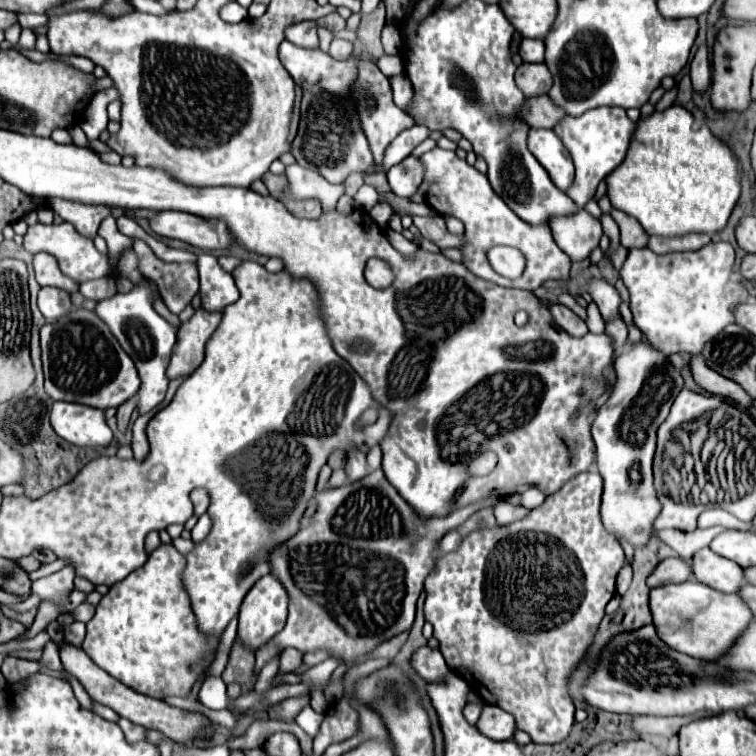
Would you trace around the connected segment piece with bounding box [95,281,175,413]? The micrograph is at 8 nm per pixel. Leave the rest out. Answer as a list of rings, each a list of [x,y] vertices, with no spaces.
[[[141,281],[129,293],[115,293],[113,297],[99,301],[95,313],[109,325],[119,345],[133,359],[141,377],[141,389],[137,393],[139,411],[149,413],[155,405],[159,405],[165,399],[169,383],[167,365],[171,359],[171,349],[175,345],[175,329],[153,309],[153,283]]]

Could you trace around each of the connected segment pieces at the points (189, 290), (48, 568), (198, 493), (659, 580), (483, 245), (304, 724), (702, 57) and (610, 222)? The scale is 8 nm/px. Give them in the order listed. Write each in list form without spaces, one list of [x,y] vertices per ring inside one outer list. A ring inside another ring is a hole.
[[[135,239],[133,251],[139,259],[143,277],[157,283],[161,299],[173,315],[179,315],[191,297],[199,291],[199,275],[195,263],[163,263],[155,257],[145,241]]]
[[[61,559],[61,561],[55,561],[55,563],[49,563],[49,565],[41,565],[41,569],[39,569],[39,571],[33,571],[33,573],[31,573],[31,579],[35,581],[35,579],[39,579],[39,577],[51,575],[51,573],[55,573],[55,571],[63,569],[65,565],[69,565],[69,561],[65,561],[65,559]]]
[[[195,489],[195,491],[191,493],[191,501],[193,501],[193,507],[195,507],[195,515],[201,517],[201,511],[207,511],[209,495],[207,495],[203,489]]]
[[[663,559],[657,565],[657,571],[653,571],[653,575],[649,575],[649,587],[663,587],[669,583],[683,583],[689,581],[693,577],[693,569],[691,563],[687,563],[685,559]]]
[[[441,147],[431,149],[423,153],[421,163],[425,167],[424,181],[431,183],[426,194],[426,201],[437,213],[441,215],[453,215],[465,225],[465,243],[461,247],[463,253],[463,265],[477,277],[491,281],[501,287],[519,287],[535,291],[549,279],[567,279],[571,259],[557,247],[553,233],[547,223],[529,225],[523,219],[519,219],[505,201],[491,189],[487,175],[479,173],[475,167],[471,167],[467,161],[459,159],[455,151],[445,151]],[[495,245],[509,245],[519,249],[525,259],[527,267],[523,271],[523,277],[519,279],[505,279],[497,275],[491,269],[491,263],[487,259],[487,251]]]
[[[308,705],[295,717],[295,723],[307,733],[312,738],[315,737],[319,731],[320,725],[324,719],[323,714],[319,714],[313,710],[313,708]]]
[[[701,43],[697,47],[697,53],[691,61],[691,81],[695,91],[705,91],[711,83],[711,63],[709,63],[709,47],[707,43]]]
[[[603,213],[601,215],[601,225],[603,225],[603,231],[611,237],[611,249],[619,245],[619,225],[615,223],[615,219],[609,215],[609,213]]]

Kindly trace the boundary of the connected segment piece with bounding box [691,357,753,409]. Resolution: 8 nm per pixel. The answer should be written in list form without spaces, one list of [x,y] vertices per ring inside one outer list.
[[[693,357],[691,359],[691,373],[695,377],[695,381],[707,389],[709,393],[713,395],[721,395],[721,397],[727,397],[735,403],[739,403],[741,407],[745,409],[751,409],[753,407],[753,397],[749,397],[745,393],[745,389],[741,385],[737,385],[735,381],[727,379],[727,377],[721,377],[717,371],[709,369],[707,363],[703,361],[703,357]]]

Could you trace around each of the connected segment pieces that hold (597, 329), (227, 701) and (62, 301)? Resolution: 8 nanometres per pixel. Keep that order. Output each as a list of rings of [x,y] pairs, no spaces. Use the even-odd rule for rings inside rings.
[[[592,301],[588,304],[586,310],[587,321],[585,322],[587,324],[588,330],[592,333],[603,333],[605,331],[605,323],[597,305]]]
[[[207,677],[199,691],[199,701],[209,709],[233,709],[235,701],[227,695],[227,685],[221,677]]]
[[[41,287],[39,291],[39,311],[47,321],[57,321],[73,309],[69,293],[55,287]]]

